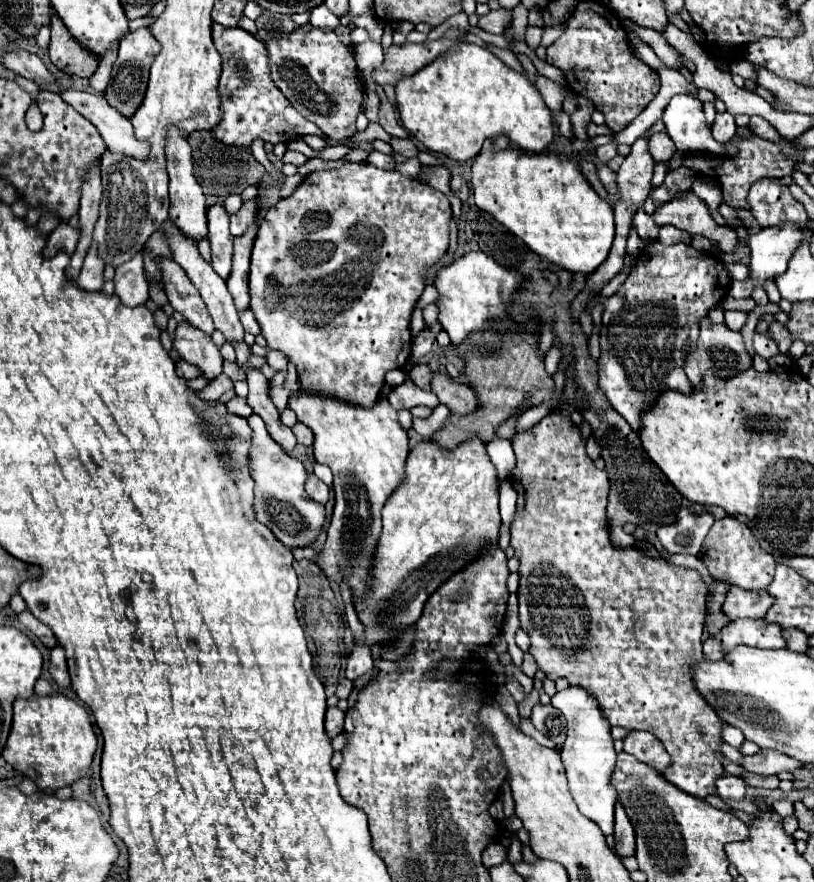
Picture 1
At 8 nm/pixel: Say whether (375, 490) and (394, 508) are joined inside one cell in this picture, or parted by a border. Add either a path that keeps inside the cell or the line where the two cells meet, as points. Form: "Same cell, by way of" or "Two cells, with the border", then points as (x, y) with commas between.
Two cells, with the border (367, 583), (373, 551), (382, 531), (382, 510), (391, 493), (395, 491), (405, 478), (406, 462), (411, 449)

